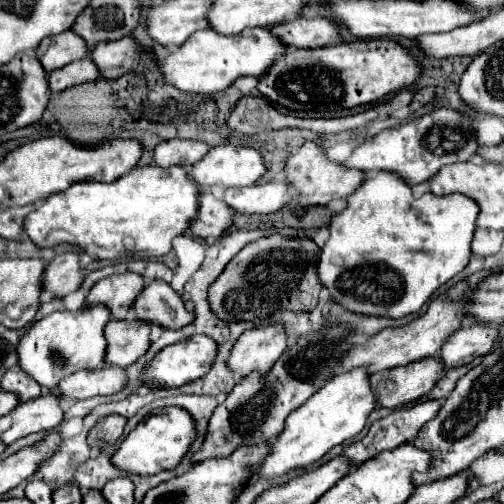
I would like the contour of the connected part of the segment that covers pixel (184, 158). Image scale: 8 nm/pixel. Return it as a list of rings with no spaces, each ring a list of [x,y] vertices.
[[[166,140],[166,142],[160,142],[156,146],[154,160],[156,160],[156,166],[160,166],[160,168],[170,168],[170,166],[176,166],[176,164],[192,166],[200,158],[204,158],[208,150],[210,150],[210,146],[204,144],[204,142]]]

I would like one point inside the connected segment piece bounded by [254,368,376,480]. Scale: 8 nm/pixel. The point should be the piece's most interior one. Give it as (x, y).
(338, 412)

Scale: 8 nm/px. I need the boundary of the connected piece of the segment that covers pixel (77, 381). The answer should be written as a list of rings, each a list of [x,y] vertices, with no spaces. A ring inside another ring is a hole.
[[[102,364],[98,370],[82,370],[60,380],[58,396],[62,400],[84,400],[92,396],[108,396],[122,390],[126,374],[118,366]]]

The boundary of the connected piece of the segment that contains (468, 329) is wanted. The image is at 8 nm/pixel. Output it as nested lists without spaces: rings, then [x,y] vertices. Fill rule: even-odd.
[[[464,324],[460,332],[448,338],[448,344],[440,348],[438,360],[442,360],[444,368],[458,368],[470,364],[478,356],[486,356],[494,346],[498,334],[498,326],[488,324]]]

